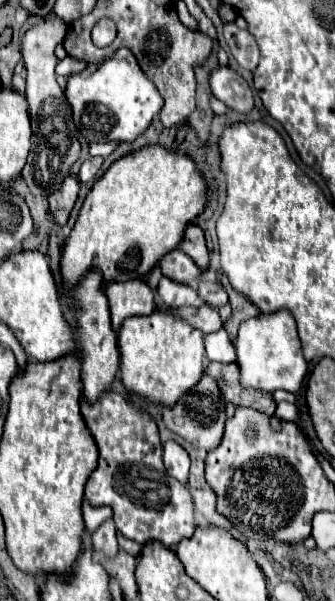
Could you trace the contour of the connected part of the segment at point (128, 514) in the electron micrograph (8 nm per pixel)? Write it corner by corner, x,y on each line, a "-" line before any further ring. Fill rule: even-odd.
112,390
102,392
96,402
88,402
82,396
82,416
100,452
98,466
86,482
86,498
90,504
110,506
118,532
138,544
158,540
174,550
182,538
194,534
192,496
164,468
162,442
154,418

